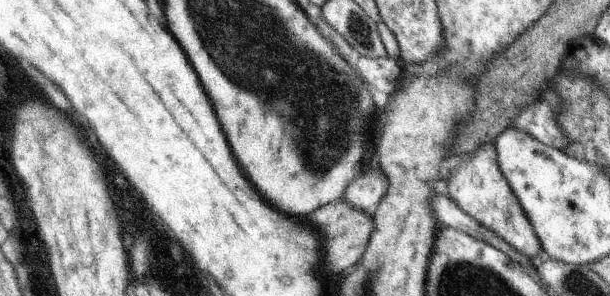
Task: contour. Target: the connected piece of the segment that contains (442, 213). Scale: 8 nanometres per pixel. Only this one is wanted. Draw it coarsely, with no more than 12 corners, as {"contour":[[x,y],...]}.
{"contour":[[436,193],[433,215],[442,226],[484,241],[537,279],[537,261],[461,211],[449,196]]}

